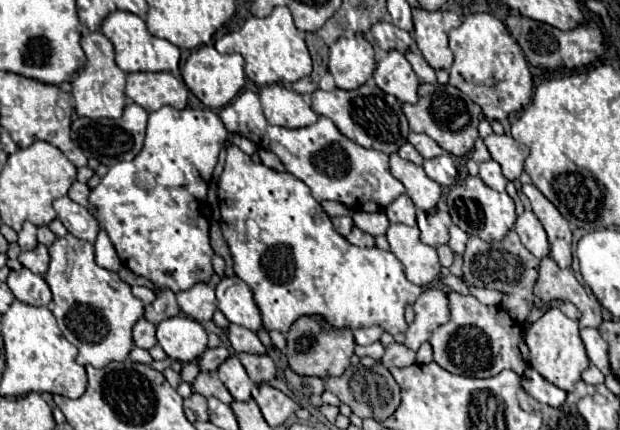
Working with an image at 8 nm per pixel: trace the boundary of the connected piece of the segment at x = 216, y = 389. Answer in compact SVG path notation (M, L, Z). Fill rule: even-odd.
M201 372L195 382L193 382L193 390L201 396L215 396L219 398L221 402L225 404L231 404L233 402L233 396L229 394L229 390L225 388L225 384L219 380L217 372Z

